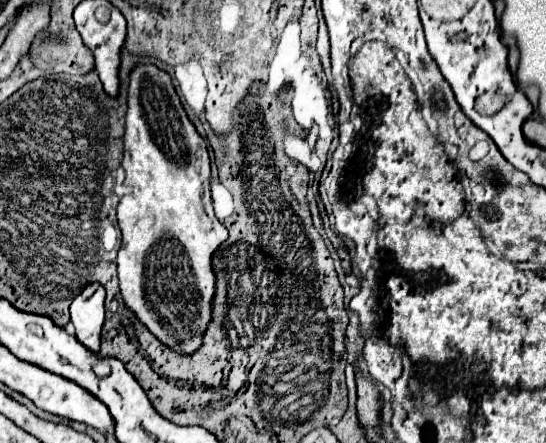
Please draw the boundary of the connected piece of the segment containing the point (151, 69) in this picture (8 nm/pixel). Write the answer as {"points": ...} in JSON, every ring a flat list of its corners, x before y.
{"points":[[138,64,130,72,122,168,126,174,124,196,116,208,122,232,116,260,122,298,160,342,176,352,192,354,202,344,202,334,210,322,210,302,214,296,212,254,228,238,228,230,212,208,206,142,188,118,172,76,154,64]]}

